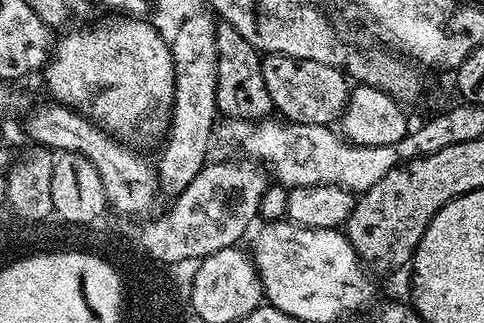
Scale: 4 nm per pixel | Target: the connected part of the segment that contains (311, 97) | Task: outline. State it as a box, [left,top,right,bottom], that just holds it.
[262,54,350,125]

